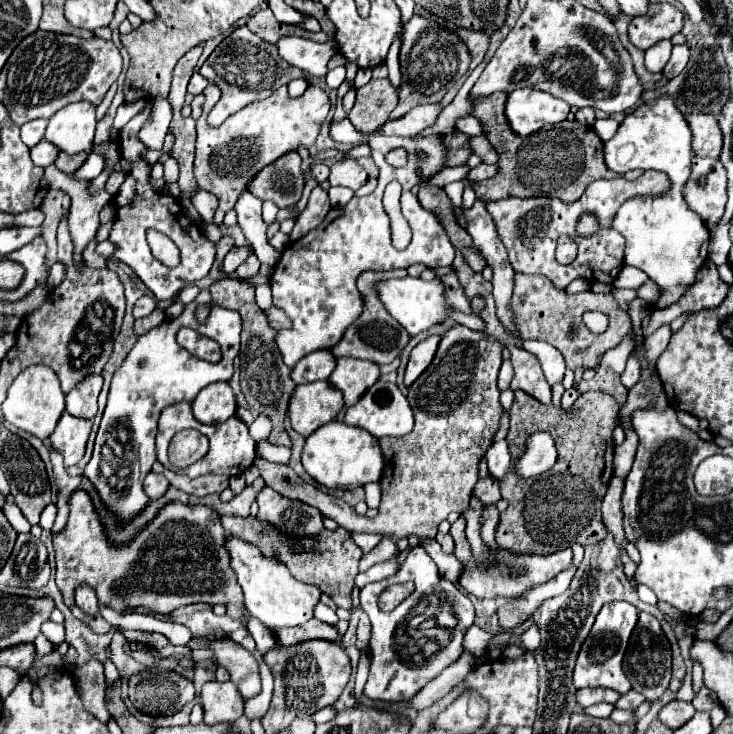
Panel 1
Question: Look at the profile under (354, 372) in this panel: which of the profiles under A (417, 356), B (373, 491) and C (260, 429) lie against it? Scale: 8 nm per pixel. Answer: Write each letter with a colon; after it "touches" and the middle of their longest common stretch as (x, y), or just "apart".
A: apart
B: apart
C: apart

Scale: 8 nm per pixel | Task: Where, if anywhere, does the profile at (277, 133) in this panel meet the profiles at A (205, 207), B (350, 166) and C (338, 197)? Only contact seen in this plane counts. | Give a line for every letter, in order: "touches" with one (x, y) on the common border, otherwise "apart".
A: touches (217, 201)
B: apart
C: apart

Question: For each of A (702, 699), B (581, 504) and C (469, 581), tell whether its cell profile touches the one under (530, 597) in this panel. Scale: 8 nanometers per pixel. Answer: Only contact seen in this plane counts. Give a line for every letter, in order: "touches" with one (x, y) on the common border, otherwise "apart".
A: apart
B: touches (578, 544)
C: touches (552, 577)

